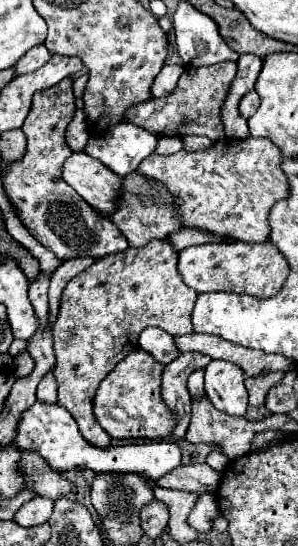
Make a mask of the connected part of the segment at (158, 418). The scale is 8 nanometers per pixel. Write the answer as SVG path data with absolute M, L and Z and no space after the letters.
M141 348L133 350L121 360L111 374L99 384L93 398L93 414L99 426L115 440L123 438L167 438L175 428L175 416L161 396L161 372L163 364Z

